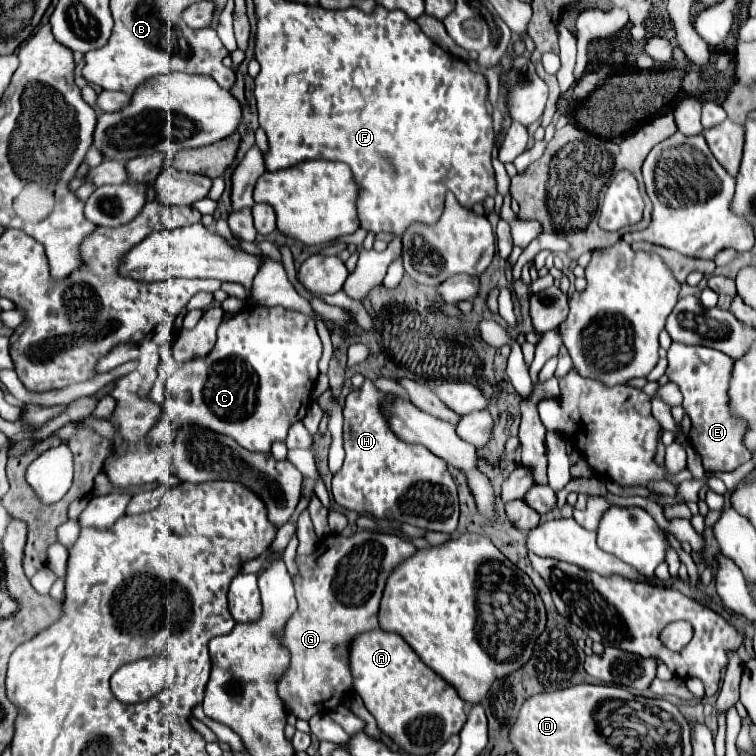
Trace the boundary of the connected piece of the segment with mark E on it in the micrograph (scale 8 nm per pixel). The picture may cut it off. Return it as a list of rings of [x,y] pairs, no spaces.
[[[672,343],[668,349],[666,375],[672,383],[678,385],[684,397],[682,407],[692,421],[688,441],[702,457],[706,471],[734,471],[752,457],[752,453],[742,443],[746,425],[734,417],[728,407],[728,381],[732,375],[732,365],[734,359],[710,347],[688,347],[682,343]]]

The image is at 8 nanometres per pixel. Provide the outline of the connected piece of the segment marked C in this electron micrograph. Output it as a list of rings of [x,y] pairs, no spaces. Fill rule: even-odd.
[[[254,307],[240,311],[218,327],[216,347],[206,357],[196,361],[194,373],[200,381],[190,381],[190,363],[188,373],[176,373],[172,377],[172,389],[164,391],[162,415],[144,437],[144,443],[170,445],[176,439],[176,429],[184,425],[198,425],[202,429],[212,429],[220,435],[232,437],[238,445],[252,453],[270,453],[272,443],[286,441],[288,429],[306,415],[310,391],[318,377],[320,357],[322,341],[312,315],[284,307]]]

